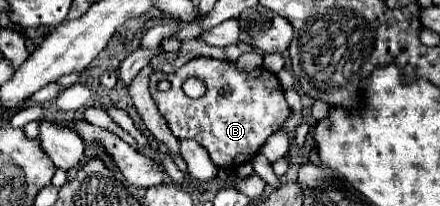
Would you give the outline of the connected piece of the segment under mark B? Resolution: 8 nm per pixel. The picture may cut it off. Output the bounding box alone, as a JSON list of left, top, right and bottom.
[149,58,291,170]

